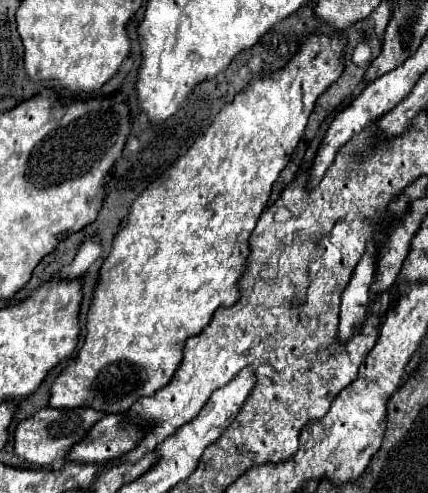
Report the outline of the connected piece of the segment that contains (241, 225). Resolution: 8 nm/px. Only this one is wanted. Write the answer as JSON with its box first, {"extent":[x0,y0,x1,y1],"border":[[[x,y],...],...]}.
{"extent":[48,36,344,414],"border":[[[310,36],[302,44],[300,52],[282,70],[274,72],[270,78],[258,78],[256,76],[248,84],[248,88],[234,98],[232,104],[222,108],[222,112],[214,118],[210,128],[192,144],[192,148],[184,156],[180,156],[178,162],[164,172],[164,176],[160,176],[156,182],[152,182],[132,202],[124,224],[120,226],[120,230],[116,232],[116,236],[112,240],[112,250],[110,250],[108,258],[104,260],[104,264],[100,266],[100,272],[98,272],[94,298],[92,298],[90,310],[86,314],[86,340],[84,340],[84,346],[78,350],[76,360],[72,360],[62,370],[62,374],[56,378],[56,382],[52,384],[50,400],[48,400],[50,408],[92,408],[92,410],[98,410],[98,412],[104,412],[104,414],[124,414],[124,412],[128,412],[128,408],[132,406],[132,402],[136,402],[136,398],[152,396],[156,390],[160,390],[162,386],[166,386],[170,382],[172,374],[176,372],[176,366],[180,364],[180,354],[182,354],[186,338],[200,334],[208,326],[208,322],[212,320],[212,314],[214,314],[216,308],[232,306],[238,300],[240,292],[238,292],[236,282],[238,282],[238,278],[242,274],[242,268],[244,268],[244,262],[248,258],[248,238],[250,238],[250,234],[256,226],[256,220],[260,218],[262,210],[268,204],[272,184],[276,182],[276,178],[284,170],[284,166],[290,162],[290,156],[292,156],[296,144],[300,142],[300,138],[304,134],[304,128],[306,128],[306,122],[308,122],[308,116],[314,108],[316,98],[342,74],[342,54],[344,54],[344,40],[340,40],[338,36],[332,36],[332,38],[328,38],[328,36]]]}

